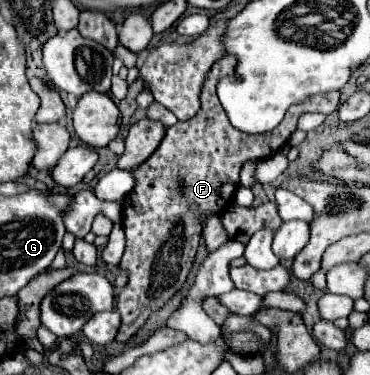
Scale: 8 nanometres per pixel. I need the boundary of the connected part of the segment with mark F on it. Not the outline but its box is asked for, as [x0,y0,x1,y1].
[116,56,340,342]

